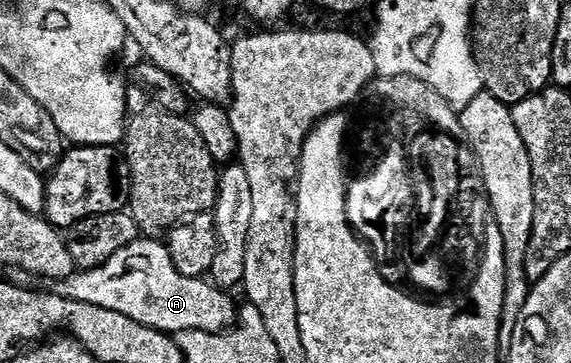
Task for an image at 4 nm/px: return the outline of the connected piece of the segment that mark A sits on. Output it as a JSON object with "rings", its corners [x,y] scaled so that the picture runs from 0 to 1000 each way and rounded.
{"rings":[[[252,650],[201,694],[187,727],[126,755],[105,780],[103,807],[145,837],[173,837],[173,848],[215,860],[215,871],[229,871],[229,882],[243,893],[305,926],[326,920],[329,909],[385,920],[403,906],[419,876],[417,835],[408,835],[396,802],[382,799],[359,766],[320,760],[299,716],[294,675]]]}

